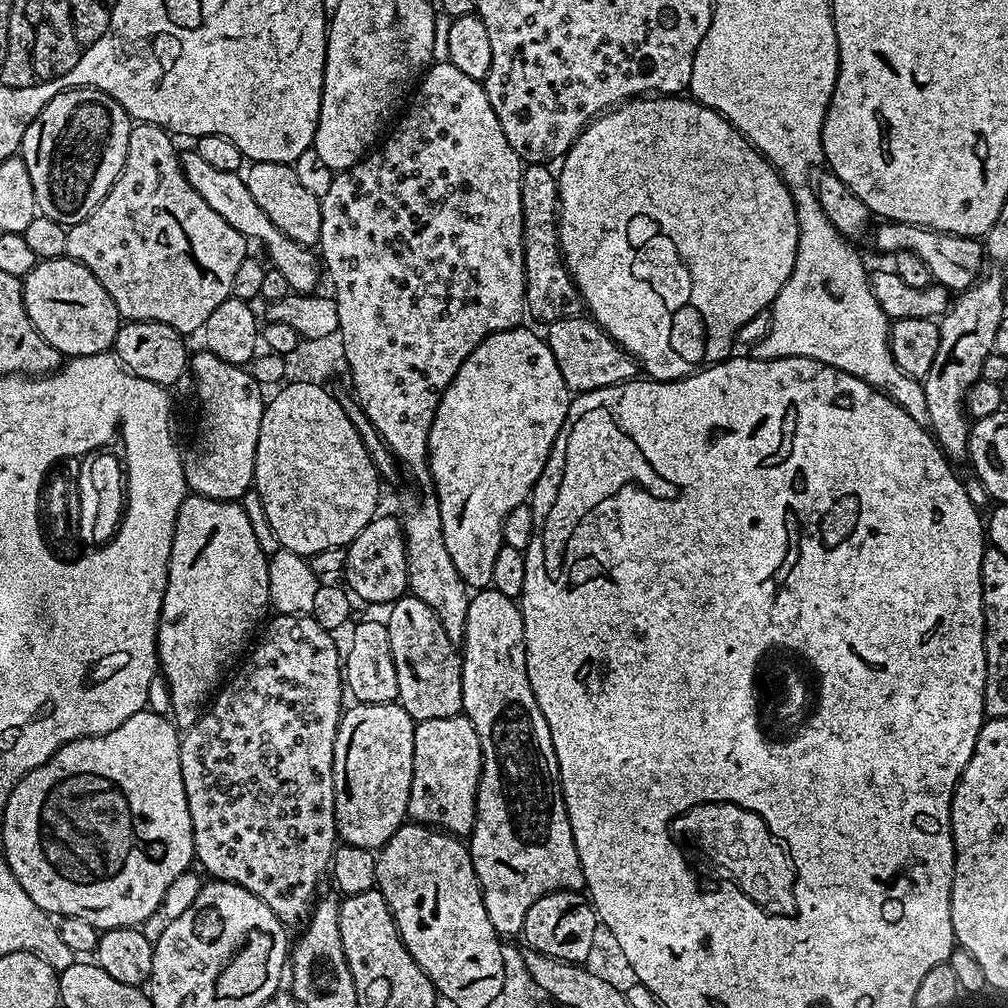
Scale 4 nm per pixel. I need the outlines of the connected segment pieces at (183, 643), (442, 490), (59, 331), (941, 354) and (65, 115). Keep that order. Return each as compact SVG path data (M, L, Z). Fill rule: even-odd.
M185 495L176 519L168 563L168 581L156 635L158 668L162 680L164 676L168 683L168 700L172 703L170 716L177 729L186 730L200 721L210 701L241 659L245 651L244 643L253 639L252 631L256 623L265 619L264 611L267 608L270 608L270 560L258 546L242 504L235 500Z
M528 326L511 328L490 334L474 351L468 355L466 362L458 366L458 374L446 386L442 398L438 402L438 410L434 414L434 422L430 426L428 439L428 468L432 472L432 483L436 485L436 497L440 503L442 514L442 534L446 538L446 550L450 550L450 558L458 574L462 574L465 584L472 590L483 590L492 583L494 574L494 558L504 544L504 521L510 510L525 503L532 495L532 489L541 483L540 475L550 458L550 450L566 422L566 414L570 403L570 393L566 382L562 382L562 373L558 371L558 362L554 362L554 354L550 354L550 346L543 335L535 336Z
M67 258L39 261L30 270L30 274L23 276L22 287L30 322L34 322L38 334L42 334L42 338L65 357L93 356L99 352L108 352L115 345L122 323L120 311L114 306L110 294L106 294L102 282L98 282L98 278L94 278L94 274L90 274L90 270L86 270L86 266L78 261Z
M987 272L977 276L972 286L959 293L949 303L947 311L939 317L938 354L934 354L934 363L922 377L926 410L930 413L927 427L939 444L940 451L953 461L963 461L968 455L970 417L964 399L968 397L968 388L980 379L982 362L986 362L988 355L994 352L998 322L1002 322L1006 314L1004 276L1000 272Z
M68 88L43 108L30 122L20 143L19 157L30 172L30 181L39 215L54 218L54 222L71 226L82 222L106 198L110 186L126 162L126 142L130 142L133 121L128 111L110 94L97 88Z

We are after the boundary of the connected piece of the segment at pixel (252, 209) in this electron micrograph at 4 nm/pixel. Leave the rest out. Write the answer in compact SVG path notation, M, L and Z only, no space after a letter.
M188 150L188 153L185 151L181 155L180 165L184 177L188 179L190 186L194 186L194 190L198 190L202 202L206 202L210 210L222 214L222 218L226 218L226 222L230 222L230 226L234 226L238 234L252 242L257 240L264 247L265 254L272 259L271 267L277 268L286 278L293 293L312 294L317 291L316 283L319 282L320 276L322 280L322 264L317 253L307 244L299 244L286 238L286 234L282 234L282 230L278 230L278 226L274 226L274 222L266 218L266 210L262 210L262 206L254 202L254 194L250 194L240 172L217 170L215 166L208 165L194 150Z

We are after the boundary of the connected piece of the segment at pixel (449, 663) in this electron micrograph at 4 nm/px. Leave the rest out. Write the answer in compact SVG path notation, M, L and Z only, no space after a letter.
M405 594L387 609L386 623L390 634L390 654L398 674L398 703L413 720L450 718L461 715L462 674L457 645L446 638L436 612L417 596Z

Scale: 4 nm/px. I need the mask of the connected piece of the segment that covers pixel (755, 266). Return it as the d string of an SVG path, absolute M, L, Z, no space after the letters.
M648 94L608 109L584 127L580 137L562 157L560 166L560 253L584 299L587 315L636 359L645 377L653 380L680 380L709 364L729 359L736 335L759 312L767 313L771 309L794 270L800 237L796 207L775 166L725 116L719 116L713 108L684 94Z

